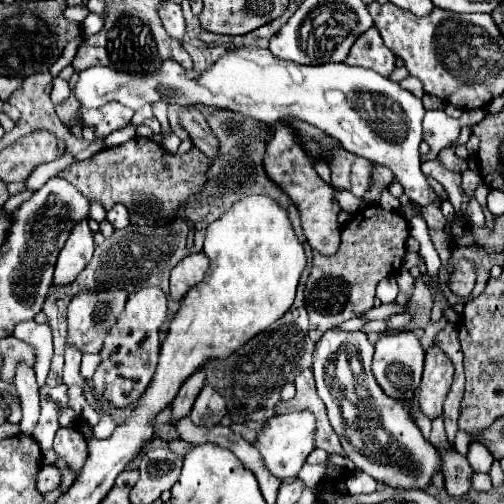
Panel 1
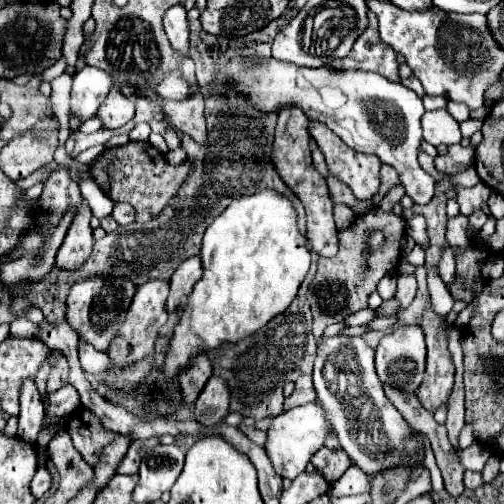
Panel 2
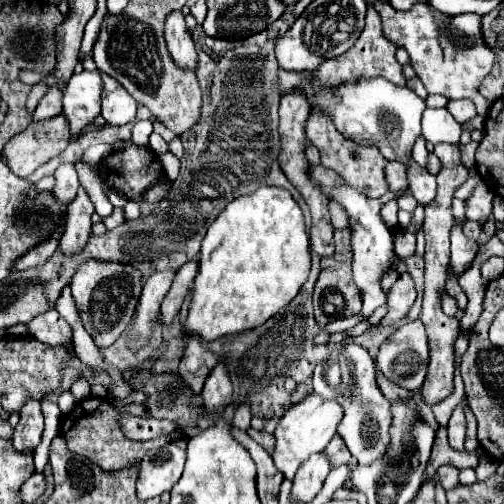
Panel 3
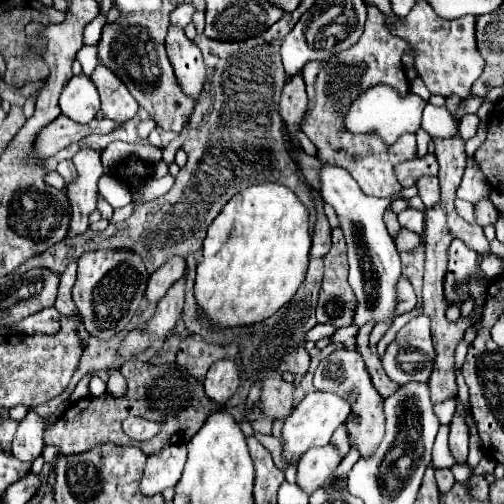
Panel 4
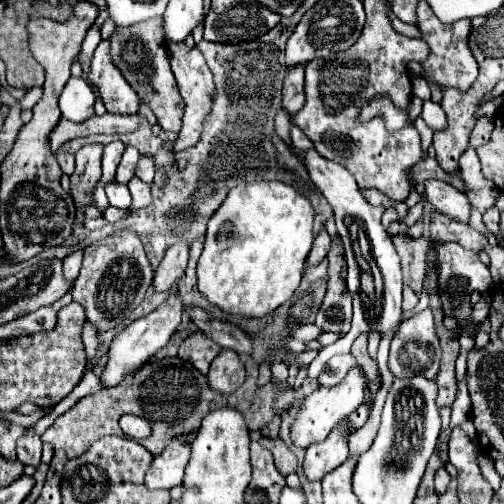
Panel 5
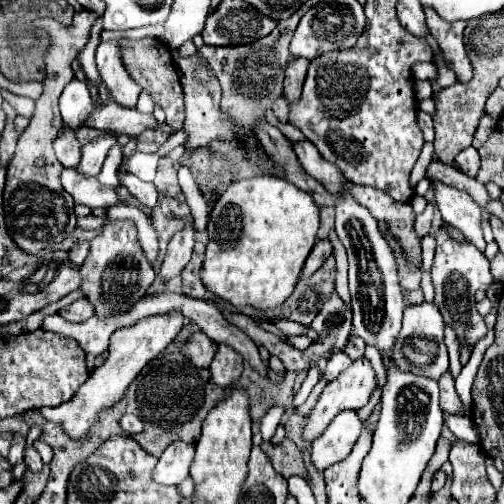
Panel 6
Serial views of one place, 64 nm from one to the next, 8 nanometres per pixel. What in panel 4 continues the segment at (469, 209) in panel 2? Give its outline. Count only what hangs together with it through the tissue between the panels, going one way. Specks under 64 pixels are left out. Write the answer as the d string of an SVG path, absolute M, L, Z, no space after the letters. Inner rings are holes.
M484 196L482 200L478 200L474 204L474 216L480 226L486 226L486 224L494 224L498 220L498 210L492 204L492 200L488 196Z

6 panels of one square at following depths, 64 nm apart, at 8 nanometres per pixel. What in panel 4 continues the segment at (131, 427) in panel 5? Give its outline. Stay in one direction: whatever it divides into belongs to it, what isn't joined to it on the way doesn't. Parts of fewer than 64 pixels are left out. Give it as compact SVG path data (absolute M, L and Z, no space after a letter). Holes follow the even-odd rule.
M134 416L126 418L124 424L122 424L122 428L124 428L126 436L130 436L136 442L150 440L150 438L154 438L162 430L160 424L150 422L150 420L144 420L144 418L134 418Z

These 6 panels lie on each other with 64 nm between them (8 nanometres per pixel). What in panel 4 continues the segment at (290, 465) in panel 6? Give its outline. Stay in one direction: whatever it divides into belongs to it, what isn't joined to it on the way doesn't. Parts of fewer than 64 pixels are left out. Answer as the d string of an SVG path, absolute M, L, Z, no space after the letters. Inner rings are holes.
M254 434L256 436L256 440L272 454L272 458L274 458L274 462L276 462L276 466L278 468L286 468L284 466L284 460L282 460L282 444L280 444L280 440L278 438L274 438L274 436L266 436L266 434Z

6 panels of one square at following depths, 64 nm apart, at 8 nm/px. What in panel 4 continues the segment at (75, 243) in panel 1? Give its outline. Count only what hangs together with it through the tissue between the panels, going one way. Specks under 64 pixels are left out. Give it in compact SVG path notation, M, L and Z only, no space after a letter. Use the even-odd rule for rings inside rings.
M92 148L80 150L74 156L74 166L78 168L78 180L68 188L70 200L70 228L68 236L76 236L88 230L88 216L96 210L98 196L98 178L104 174L100 154Z

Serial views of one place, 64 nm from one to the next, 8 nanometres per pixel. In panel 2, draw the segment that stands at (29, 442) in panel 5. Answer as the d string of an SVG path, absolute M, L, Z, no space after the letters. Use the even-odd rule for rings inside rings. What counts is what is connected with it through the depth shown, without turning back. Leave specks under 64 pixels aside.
M24 380L20 390L20 416L18 416L18 436L24 442L36 442L44 418L42 396L34 380Z

